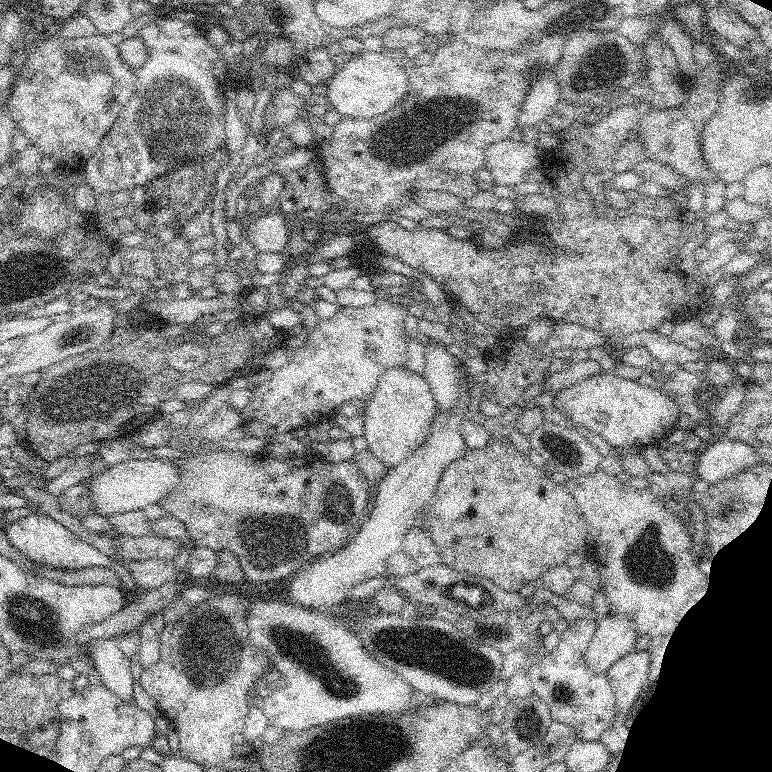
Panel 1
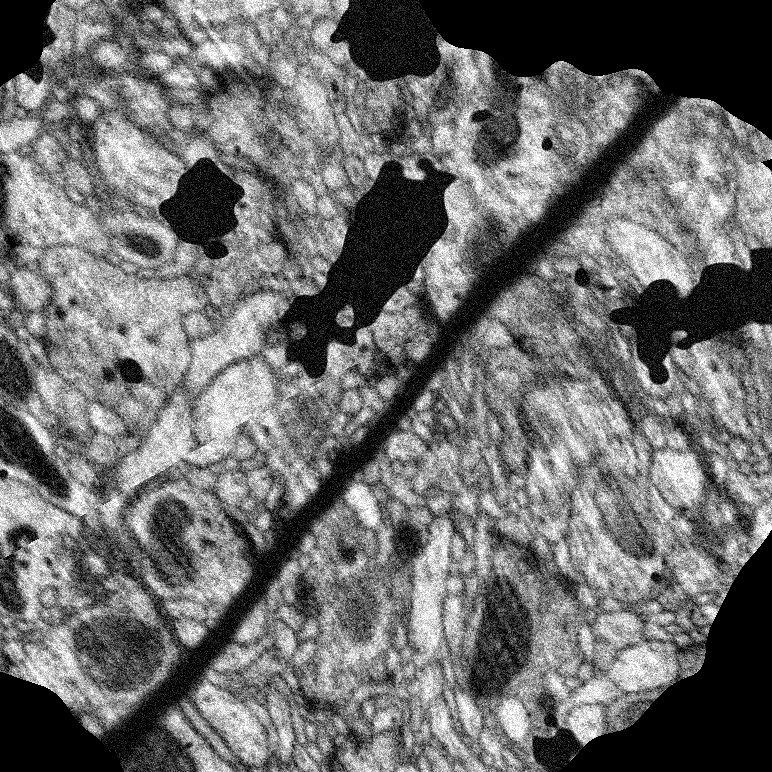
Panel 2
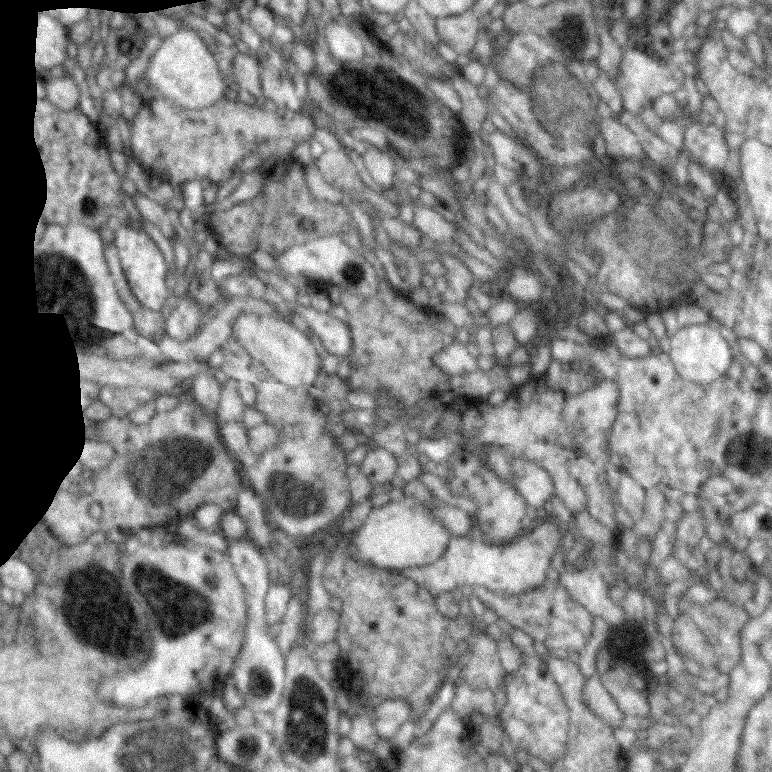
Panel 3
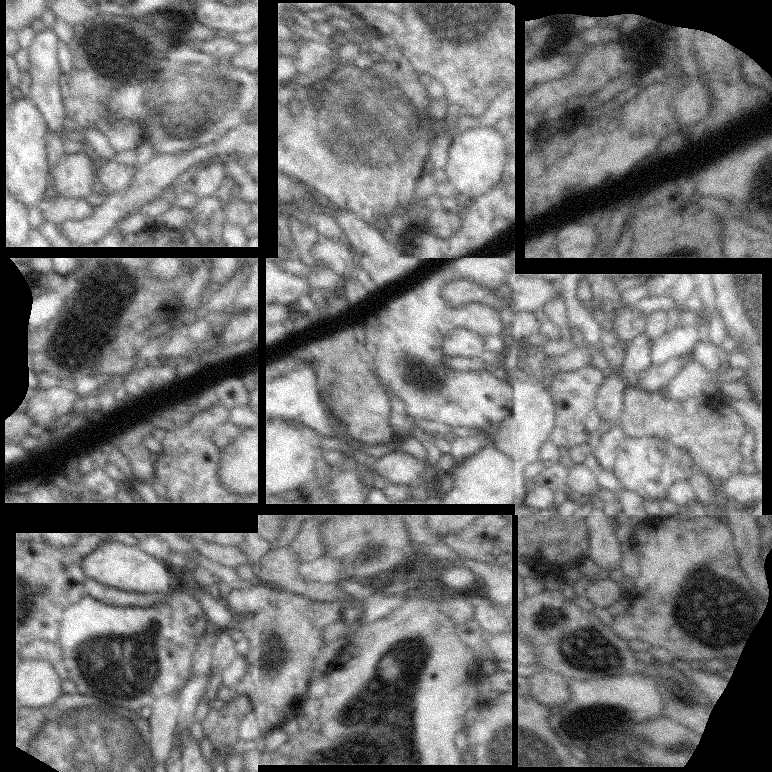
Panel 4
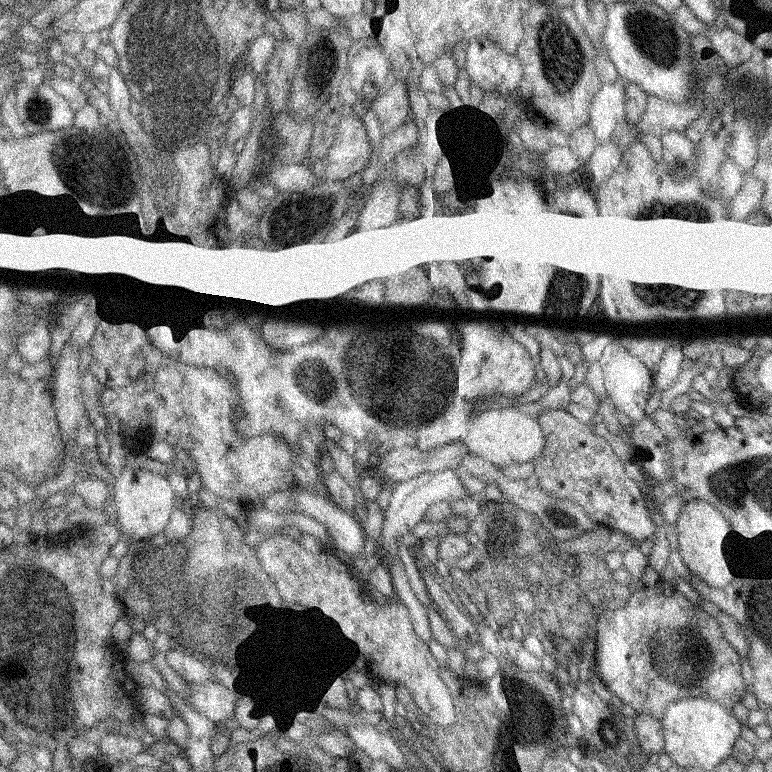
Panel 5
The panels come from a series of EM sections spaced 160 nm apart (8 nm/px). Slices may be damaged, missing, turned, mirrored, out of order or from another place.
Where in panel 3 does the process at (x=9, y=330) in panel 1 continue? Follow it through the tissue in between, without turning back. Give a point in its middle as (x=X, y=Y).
(x=380, y=166)

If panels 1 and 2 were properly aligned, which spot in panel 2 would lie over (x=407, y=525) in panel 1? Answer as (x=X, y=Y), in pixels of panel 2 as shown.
(x=148, y=433)

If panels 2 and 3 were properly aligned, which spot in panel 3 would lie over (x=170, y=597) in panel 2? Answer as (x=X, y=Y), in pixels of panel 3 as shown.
(x=245, y=457)

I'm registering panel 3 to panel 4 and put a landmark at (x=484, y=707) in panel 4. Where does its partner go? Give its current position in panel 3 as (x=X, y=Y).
(x=192, y=705)

